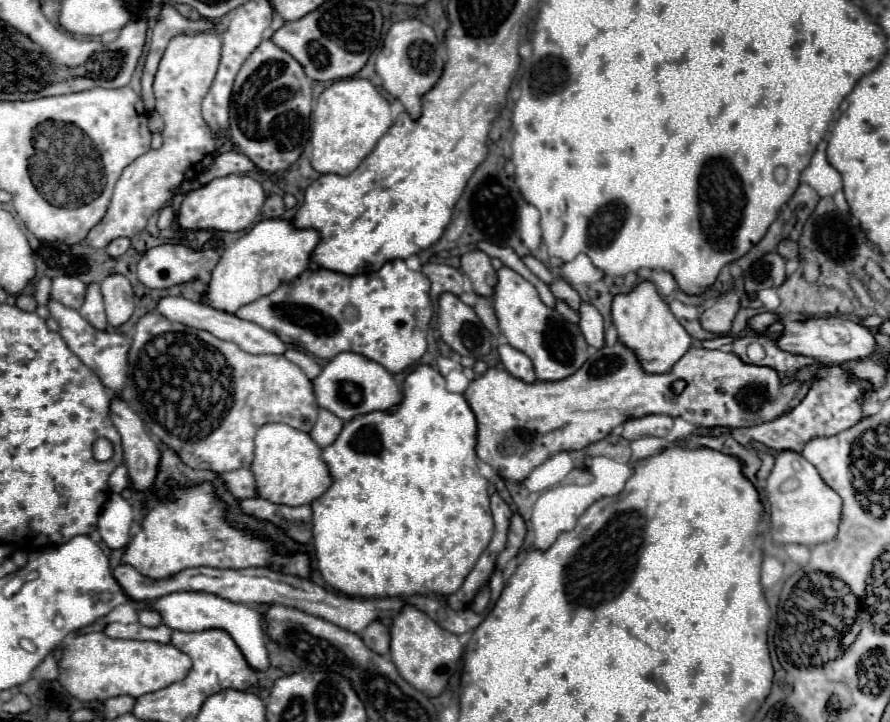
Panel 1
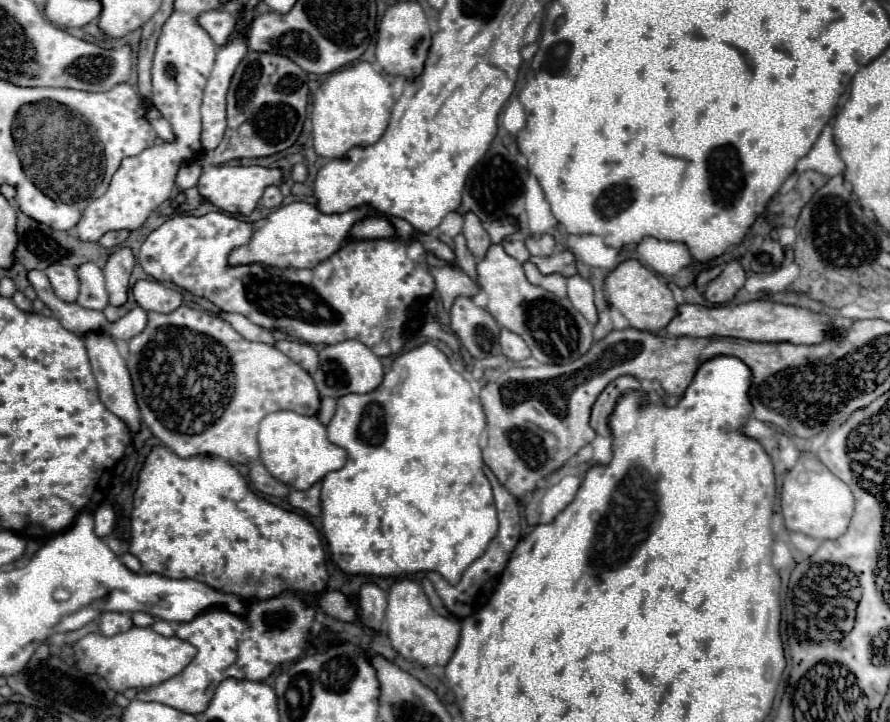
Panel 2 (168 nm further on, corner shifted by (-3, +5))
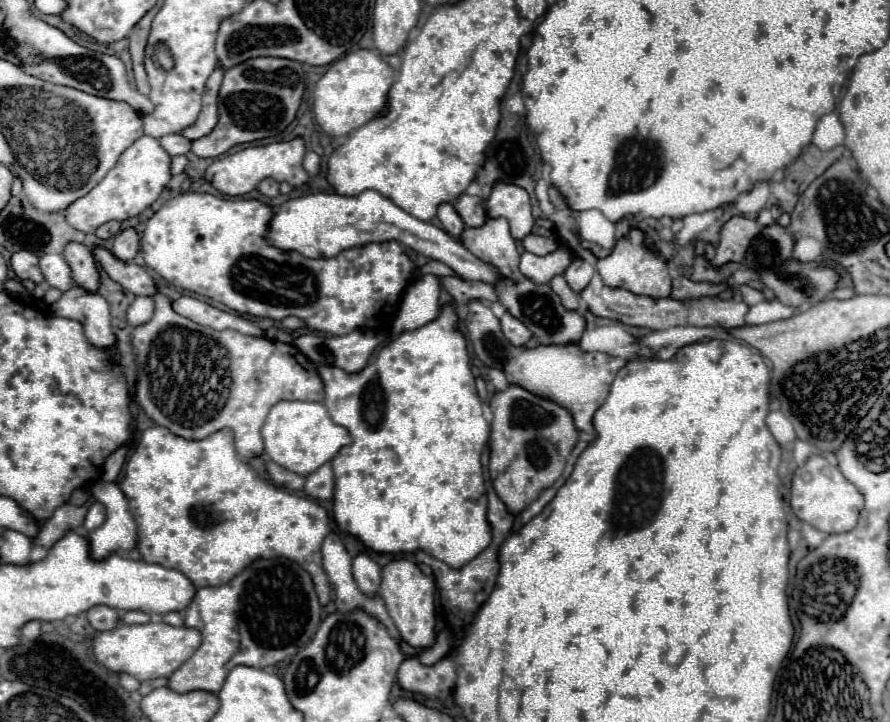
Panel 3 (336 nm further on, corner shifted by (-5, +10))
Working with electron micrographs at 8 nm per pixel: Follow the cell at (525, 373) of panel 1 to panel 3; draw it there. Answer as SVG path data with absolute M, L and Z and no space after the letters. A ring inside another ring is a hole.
M505 312L505 316L501 318L501 330L505 334L505 338L513 344L513 346L525 346L531 338L531 332L527 330L527 326L523 326L517 318L513 318L509 312Z

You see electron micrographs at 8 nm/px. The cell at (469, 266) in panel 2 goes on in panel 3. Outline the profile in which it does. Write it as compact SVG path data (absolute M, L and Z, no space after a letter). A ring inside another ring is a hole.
M441 204L441 206L439 206L439 212L437 212L437 218L441 220L443 228L445 228L451 236L455 236L455 238L461 240L461 234L463 234L463 230L465 230L465 224L463 224L461 216L455 212L453 204Z

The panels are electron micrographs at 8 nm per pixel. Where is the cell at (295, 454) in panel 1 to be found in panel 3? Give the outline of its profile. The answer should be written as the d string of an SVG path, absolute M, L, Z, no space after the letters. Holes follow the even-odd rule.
M279 402L267 414L267 420L261 428L261 436L265 442L265 454L269 460L279 466L299 474L309 476L323 464L331 462L339 450L351 444L351 436L343 426L337 426L327 408L321 402Z

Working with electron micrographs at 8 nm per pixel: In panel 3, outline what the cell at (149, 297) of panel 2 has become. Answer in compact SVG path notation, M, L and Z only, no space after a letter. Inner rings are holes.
M95 248L93 256L109 272L109 276L115 282L119 282L123 288L127 288L135 296L155 296L157 294L157 286L155 286L153 278L145 272L145 268L141 268L137 264L121 262L105 248Z

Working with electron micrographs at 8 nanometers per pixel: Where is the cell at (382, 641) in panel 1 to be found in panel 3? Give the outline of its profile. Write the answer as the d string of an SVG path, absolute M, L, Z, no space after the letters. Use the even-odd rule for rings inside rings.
M359 554L353 560L353 578L365 596L377 596L381 584L381 568L367 554Z

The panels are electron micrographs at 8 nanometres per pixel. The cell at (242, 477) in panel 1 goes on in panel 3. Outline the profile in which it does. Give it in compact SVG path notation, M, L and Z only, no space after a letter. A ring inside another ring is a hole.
M267 462L267 474L271 476L271 480L283 488L289 488L289 490L301 490L303 484L305 484L305 478L295 474L295 472L289 472L285 470L283 466L275 464L275 462Z

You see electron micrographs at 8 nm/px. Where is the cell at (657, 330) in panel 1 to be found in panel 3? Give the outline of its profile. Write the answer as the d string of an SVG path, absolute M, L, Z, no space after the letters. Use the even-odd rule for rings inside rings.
M631 230L629 236L625 236L615 244L613 252L607 258L597 260L597 270L603 282L611 288L627 288L637 296L649 296L649 298L667 298L671 294L669 268L657 254L645 250L643 234L639 230Z

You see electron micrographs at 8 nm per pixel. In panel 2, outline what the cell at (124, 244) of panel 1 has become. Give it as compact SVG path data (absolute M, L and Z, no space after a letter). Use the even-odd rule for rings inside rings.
M109 231L99 239L99 245L103 247L119 247L127 239L129 231Z

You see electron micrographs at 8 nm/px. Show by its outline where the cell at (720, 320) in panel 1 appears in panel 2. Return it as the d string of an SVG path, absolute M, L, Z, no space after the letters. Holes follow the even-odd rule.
M731 259L725 265L725 269L721 271L721 275L715 277L707 285L707 289L705 289L707 301L709 303L727 303L743 287L745 279L747 279L747 273L741 265L741 259Z

